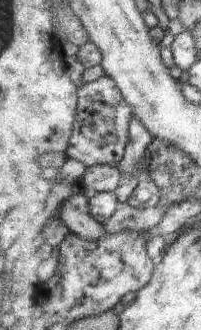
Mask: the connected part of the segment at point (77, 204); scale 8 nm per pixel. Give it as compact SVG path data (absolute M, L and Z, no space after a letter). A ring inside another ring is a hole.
M83 192L75 194L63 204L59 216L71 228L72 233L97 241L108 234L104 225L91 216L90 201Z

